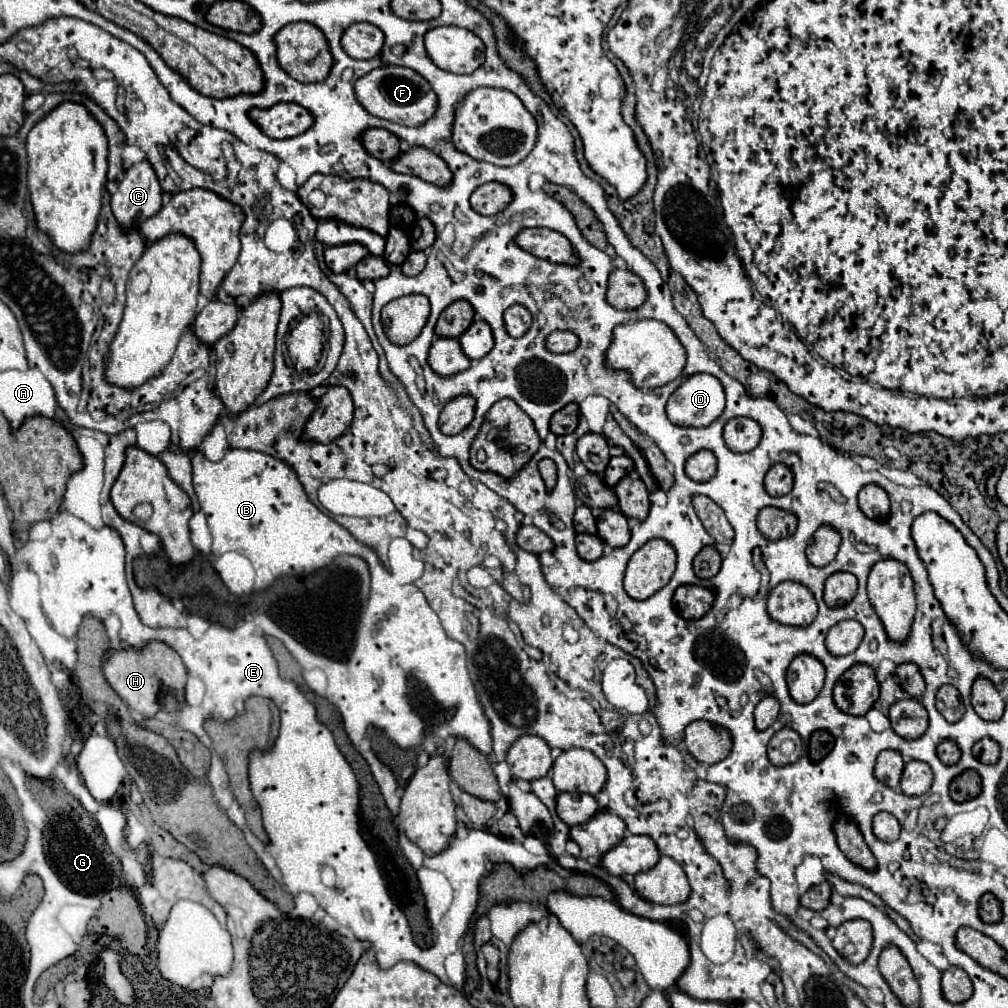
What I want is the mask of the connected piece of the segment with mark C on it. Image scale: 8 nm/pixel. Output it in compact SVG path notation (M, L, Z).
M150 162L128 168L118 184L118 192L110 198L112 214L122 230L140 228L140 224L162 208L162 188Z

